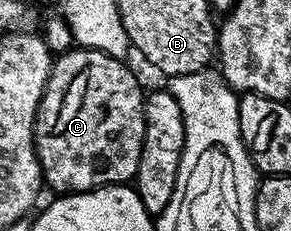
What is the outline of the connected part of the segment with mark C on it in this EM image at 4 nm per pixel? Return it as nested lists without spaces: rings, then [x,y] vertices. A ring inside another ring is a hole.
[[[73,48],[67,54],[62,54],[53,59],[50,68],[50,79],[46,85],[46,91],[42,97],[42,103],[38,105],[38,118],[34,122],[34,151],[38,157],[38,163],[42,169],[42,181],[47,187],[50,186],[59,195],[76,194],[83,190],[96,190],[99,186],[116,186],[126,184],[134,177],[140,164],[140,152],[144,144],[144,89],[138,83],[138,78],[125,66],[122,58],[114,58],[111,54],[105,54],[99,50],[87,50],[85,48]]]

